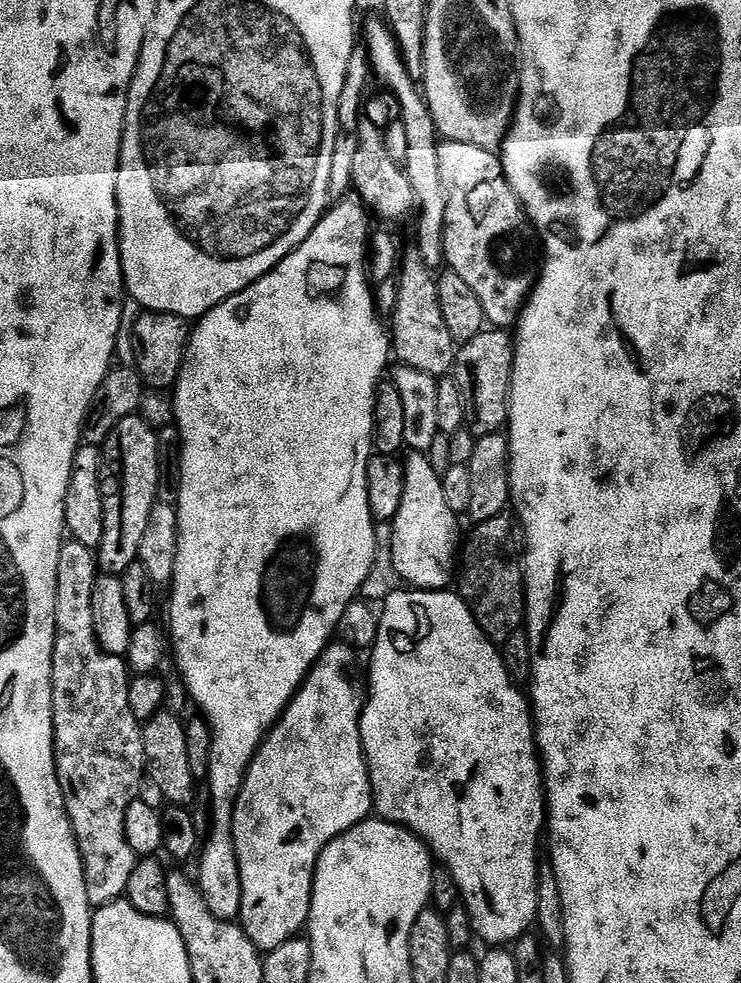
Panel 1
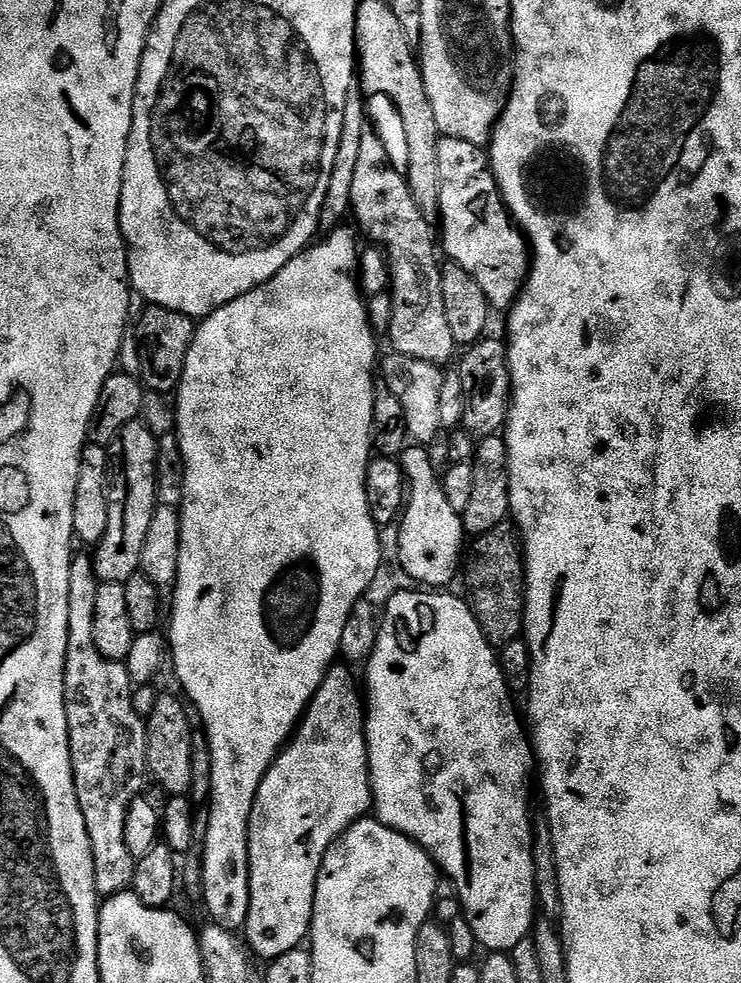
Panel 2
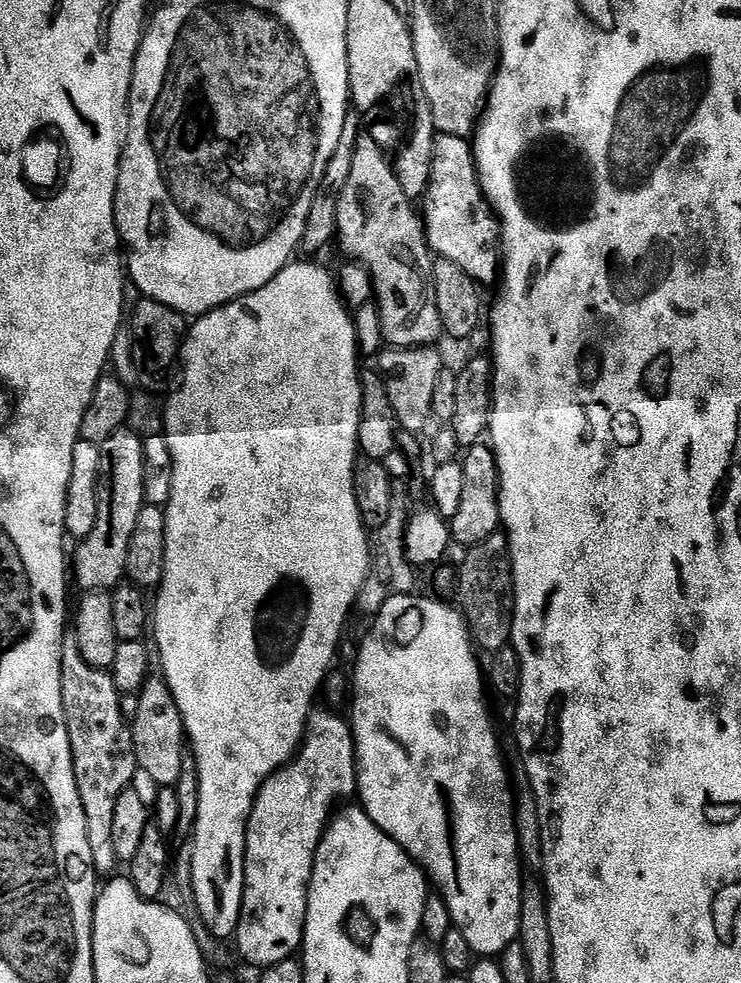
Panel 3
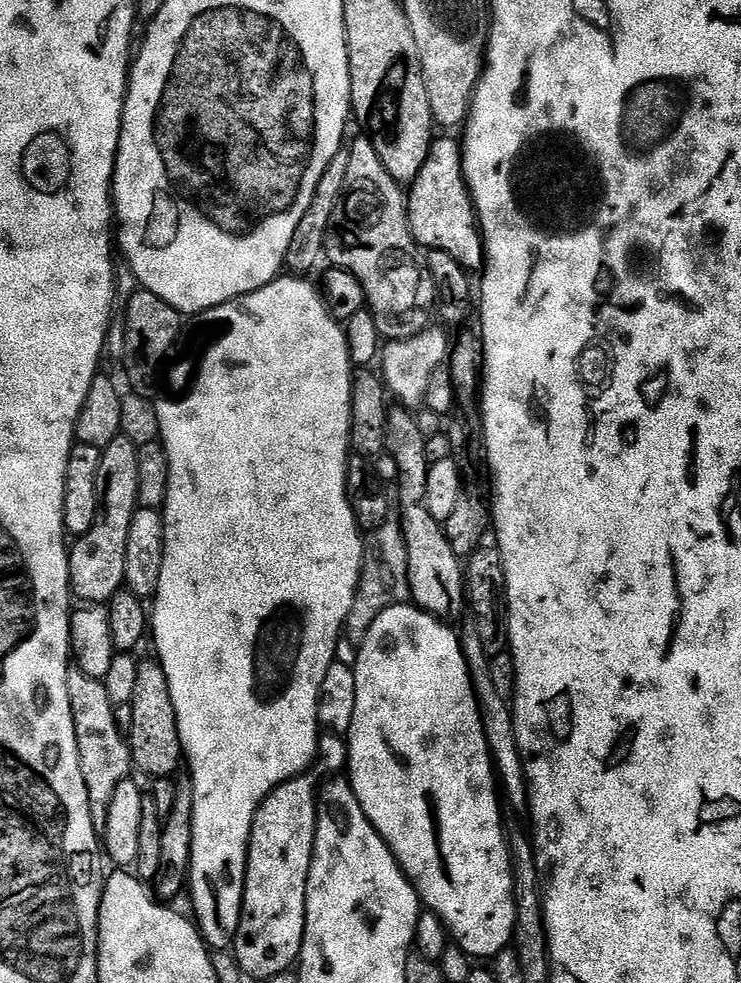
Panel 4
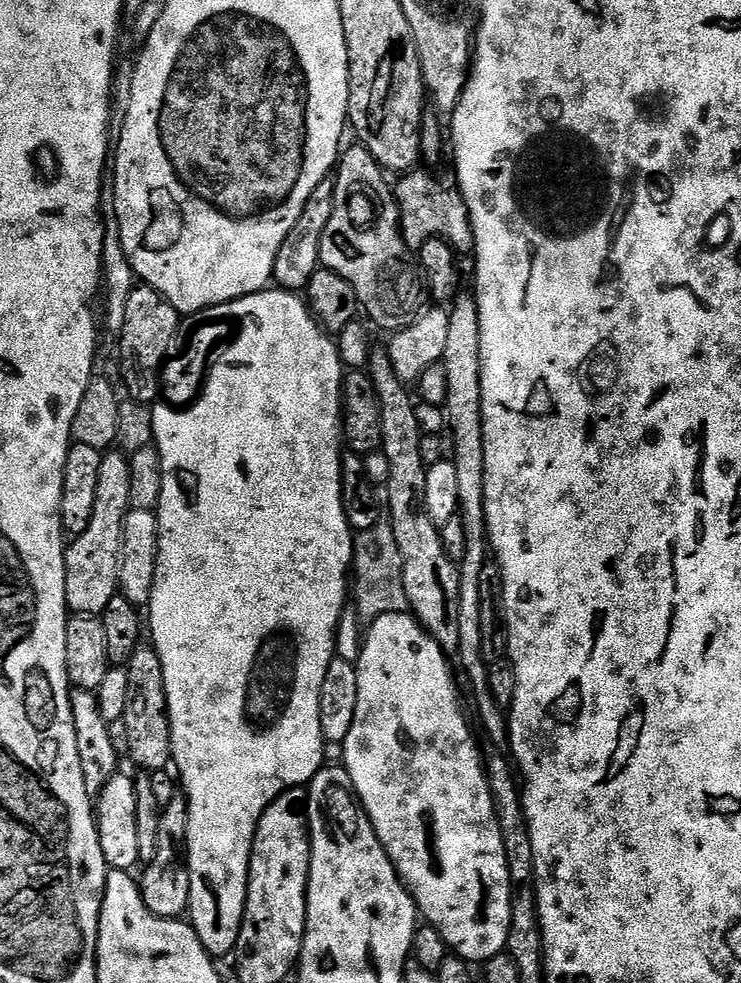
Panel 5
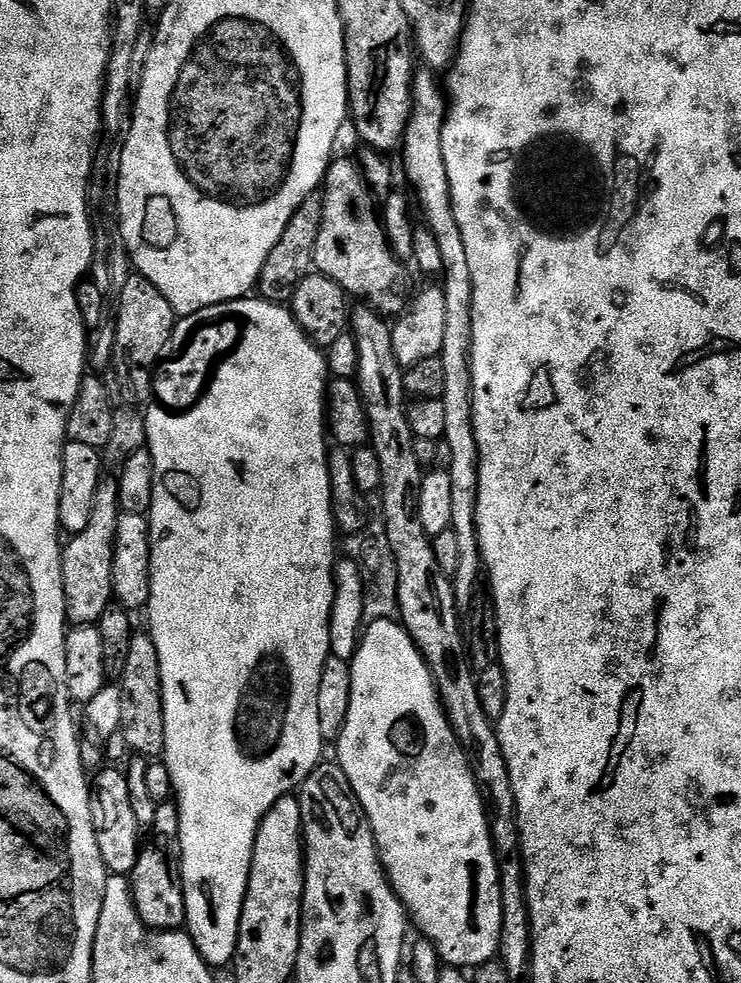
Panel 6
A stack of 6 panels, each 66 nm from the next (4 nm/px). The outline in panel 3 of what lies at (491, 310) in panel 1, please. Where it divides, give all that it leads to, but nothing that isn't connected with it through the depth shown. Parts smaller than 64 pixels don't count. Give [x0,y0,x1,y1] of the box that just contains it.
[422,133,502,285]

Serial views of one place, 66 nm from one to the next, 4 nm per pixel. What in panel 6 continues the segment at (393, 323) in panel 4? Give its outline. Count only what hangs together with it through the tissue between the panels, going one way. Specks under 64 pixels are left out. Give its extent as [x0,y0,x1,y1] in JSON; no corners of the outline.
[314,158,406,318]

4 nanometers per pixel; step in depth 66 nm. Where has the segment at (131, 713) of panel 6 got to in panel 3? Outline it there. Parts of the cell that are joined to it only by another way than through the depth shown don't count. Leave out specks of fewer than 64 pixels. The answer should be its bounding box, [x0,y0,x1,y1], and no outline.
[130,674,186,786]

